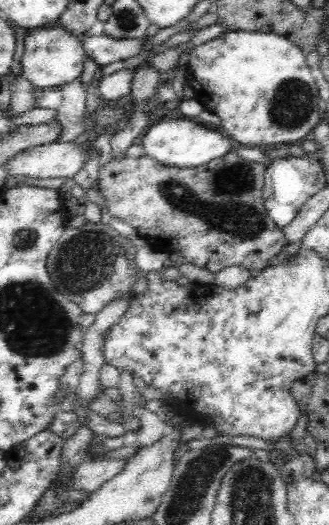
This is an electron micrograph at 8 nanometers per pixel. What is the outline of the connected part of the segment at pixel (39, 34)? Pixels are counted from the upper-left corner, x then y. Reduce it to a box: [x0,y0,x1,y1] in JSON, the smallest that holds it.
[20,25,87,88]

